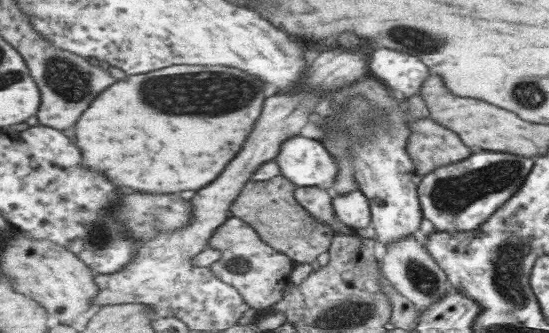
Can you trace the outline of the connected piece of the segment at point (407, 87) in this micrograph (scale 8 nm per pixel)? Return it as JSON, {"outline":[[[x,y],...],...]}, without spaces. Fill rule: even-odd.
{"outline":[[[378,48],[370,54],[367,70],[367,74],[378,78],[380,82],[404,98],[417,94],[421,83],[428,76],[426,66],[418,58],[386,48]]]}

